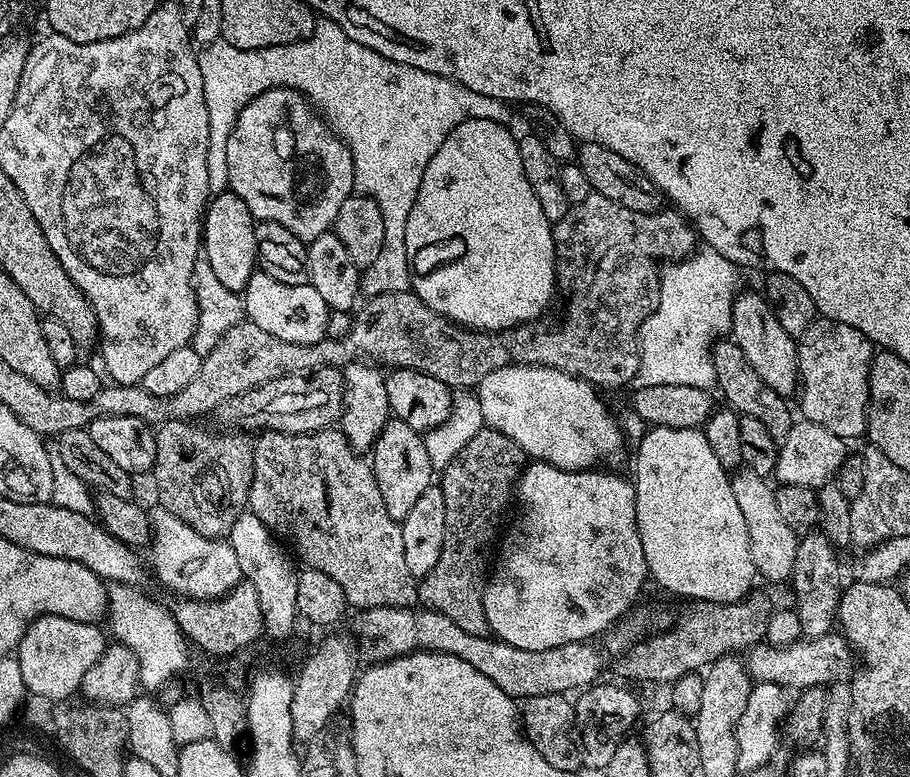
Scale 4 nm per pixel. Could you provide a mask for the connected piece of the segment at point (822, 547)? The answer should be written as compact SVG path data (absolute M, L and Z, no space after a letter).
M821 529L803 533L797 541L790 585L794 592L794 609L800 620L802 633L807 639L827 635L835 625L844 589L840 564L835 545L832 545Z

